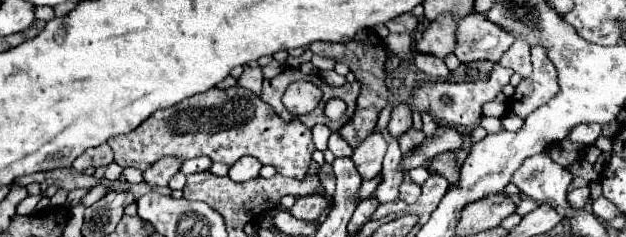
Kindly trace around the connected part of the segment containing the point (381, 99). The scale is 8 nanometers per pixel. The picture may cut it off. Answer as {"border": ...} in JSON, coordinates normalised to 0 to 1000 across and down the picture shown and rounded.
{"border":[[[573,131],[567,148],[567,165],[561,165],[558,181],[516,181],[516,173],[506,173],[506,181],[497,181],[494,207],[503,224],[503,232],[513,232],[513,241],[526,241],[532,257],[545,257],[551,274],[558,274],[558,291],[570,316],[570,333],[577,342],[577,401],[570,418],[570,468],[564,485],[564,511],[558,511],[551,536],[542,544],[542,570],[567,629],[573,620],[593,561],[599,561],[599,519],[602,519],[602,477],[615,451],[618,435],[618,367],[615,367],[615,257],[618,257],[618,198],[612,181],[612,165],[599,139],[599,131]]]}

